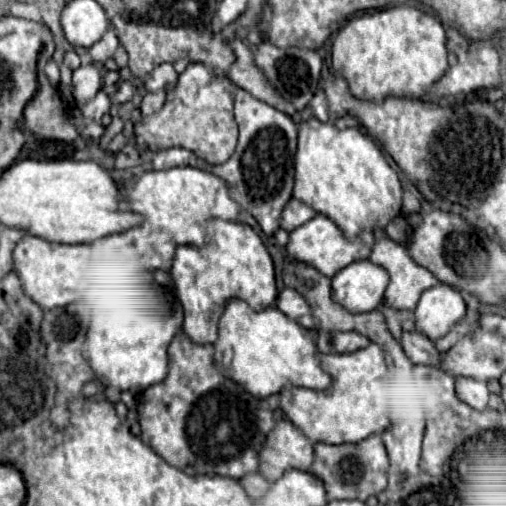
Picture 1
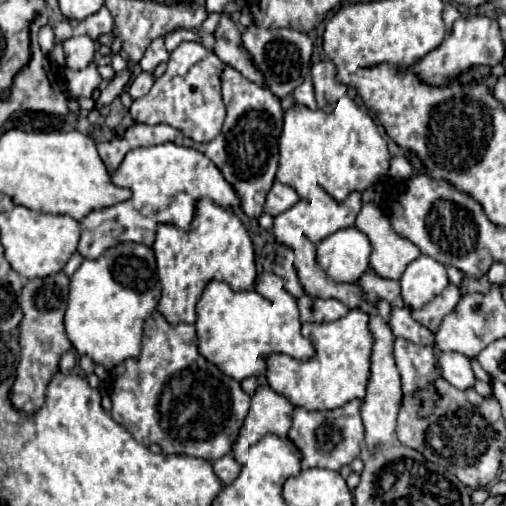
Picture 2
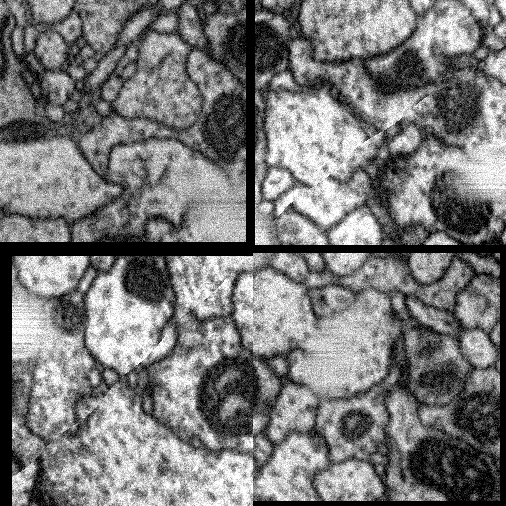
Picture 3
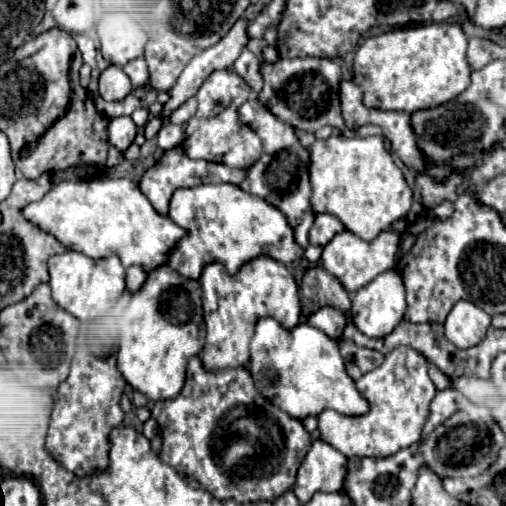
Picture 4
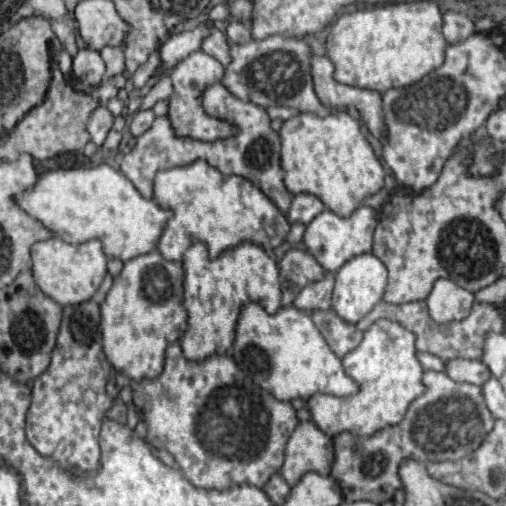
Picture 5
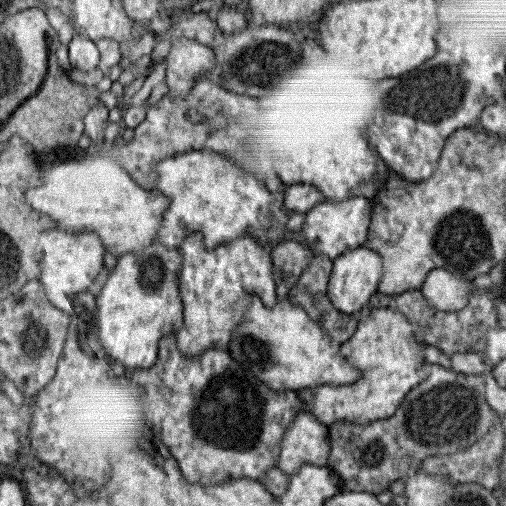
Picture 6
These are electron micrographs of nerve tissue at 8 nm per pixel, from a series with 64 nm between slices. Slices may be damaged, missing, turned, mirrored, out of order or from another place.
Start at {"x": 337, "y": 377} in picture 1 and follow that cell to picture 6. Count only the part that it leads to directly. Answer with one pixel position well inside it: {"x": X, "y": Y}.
{"x": 387, "y": 348}

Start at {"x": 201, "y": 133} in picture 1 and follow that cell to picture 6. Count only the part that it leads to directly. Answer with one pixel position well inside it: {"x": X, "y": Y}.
{"x": 188, "y": 60}

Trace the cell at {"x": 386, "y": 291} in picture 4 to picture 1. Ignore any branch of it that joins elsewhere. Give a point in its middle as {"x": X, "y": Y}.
{"x": 361, "y": 287}

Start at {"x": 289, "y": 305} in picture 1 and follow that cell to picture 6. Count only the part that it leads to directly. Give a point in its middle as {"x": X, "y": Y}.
{"x": 317, "y": 278}

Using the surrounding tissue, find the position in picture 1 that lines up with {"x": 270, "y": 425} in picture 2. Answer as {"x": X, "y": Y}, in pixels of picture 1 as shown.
{"x": 296, "y": 460}

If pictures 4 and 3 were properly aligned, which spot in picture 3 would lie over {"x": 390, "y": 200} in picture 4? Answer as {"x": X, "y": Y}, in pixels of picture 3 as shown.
{"x": 342, "y": 148}

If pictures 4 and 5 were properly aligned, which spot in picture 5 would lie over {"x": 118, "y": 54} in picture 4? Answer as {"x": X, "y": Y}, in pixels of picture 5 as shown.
{"x": 93, "y": 39}

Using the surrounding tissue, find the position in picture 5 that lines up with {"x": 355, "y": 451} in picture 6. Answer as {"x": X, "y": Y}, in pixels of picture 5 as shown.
{"x": 360, "y": 460}

